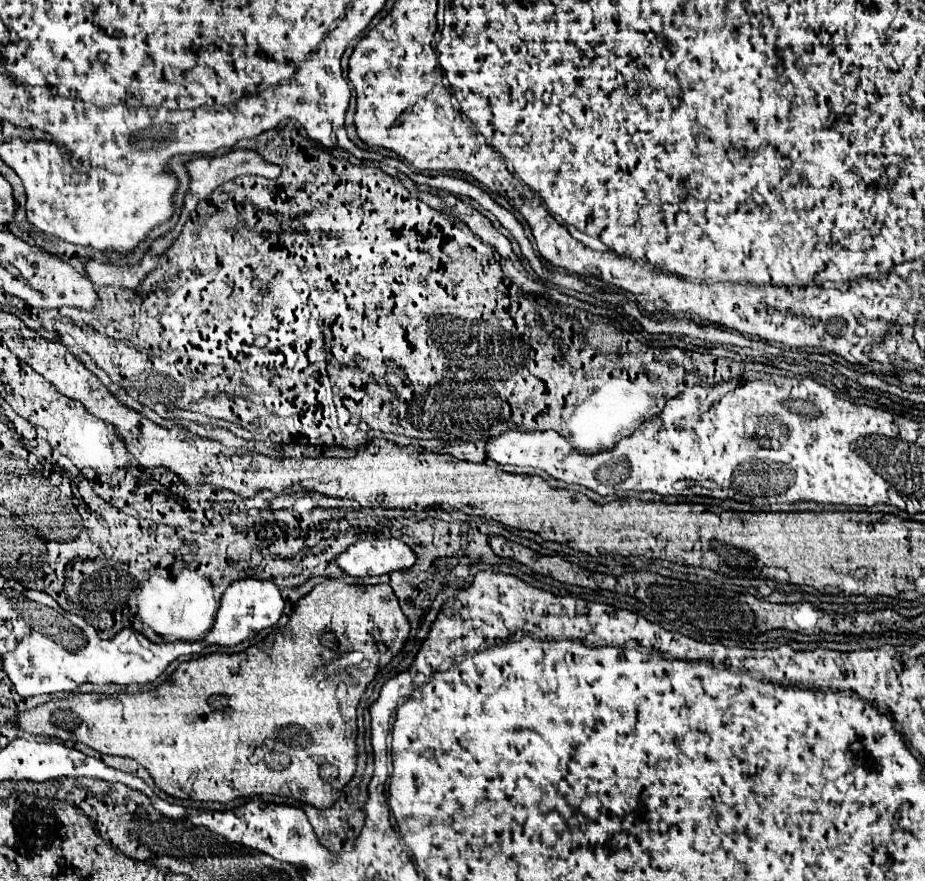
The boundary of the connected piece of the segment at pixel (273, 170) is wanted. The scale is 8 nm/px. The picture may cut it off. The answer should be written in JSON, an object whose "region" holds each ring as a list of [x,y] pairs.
{"region":[[[235,149],[235,151],[229,151],[227,155],[221,155],[221,157],[199,157],[199,159],[193,159],[187,163],[187,169],[191,173],[191,189],[187,191],[187,197],[185,197],[185,205],[181,209],[181,217],[179,217],[179,227],[185,225],[185,221],[189,219],[189,213],[197,207],[197,203],[201,199],[205,199],[211,191],[217,189],[217,185],[223,185],[239,175],[261,175],[261,177],[279,177],[281,175],[281,167],[275,165],[275,163],[269,163],[265,161],[257,151],[251,151],[251,149]]]}

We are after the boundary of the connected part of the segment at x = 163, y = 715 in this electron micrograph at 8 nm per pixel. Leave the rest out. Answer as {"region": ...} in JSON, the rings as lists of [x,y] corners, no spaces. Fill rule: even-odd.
{"region":[[[327,579],[325,583],[313,587],[313,591],[309,591],[305,597],[299,599],[297,609],[293,611],[293,619],[289,619],[285,627],[271,631],[263,639],[263,643],[255,643],[255,645],[247,647],[243,653],[233,653],[233,655],[211,653],[211,655],[203,655],[203,657],[185,661],[175,669],[175,673],[165,683],[161,683],[157,689],[143,691],[143,693],[133,693],[133,695],[131,693],[117,693],[117,695],[75,693],[75,695],[65,697],[65,699],[49,699],[47,703],[39,705],[39,707],[17,711],[13,723],[31,735],[53,737],[53,739],[61,739],[61,741],[79,741],[87,747],[93,747],[95,751],[99,751],[103,755],[121,755],[121,757],[135,759],[137,763],[141,763],[149,771],[155,785],[175,799],[193,799],[193,801],[203,801],[203,803],[209,803],[209,801],[229,803],[229,801],[239,799],[239,797],[251,799],[257,795],[279,795],[279,797],[293,797],[295,801],[301,801],[305,805],[313,805],[317,809],[325,809],[325,807],[331,807],[335,803],[335,799],[341,795],[341,789],[349,783],[349,779],[355,773],[355,757],[357,757],[357,745],[355,745],[357,713],[355,711],[357,711],[357,703],[359,703],[361,695],[365,693],[367,685],[373,681],[373,677],[379,669],[379,663],[389,663],[391,657],[395,657],[401,651],[407,635],[409,635],[409,621],[403,615],[393,589],[387,583],[381,583],[381,585],[347,585],[339,579]],[[349,653],[357,653],[361,657],[359,659],[347,659]]]}

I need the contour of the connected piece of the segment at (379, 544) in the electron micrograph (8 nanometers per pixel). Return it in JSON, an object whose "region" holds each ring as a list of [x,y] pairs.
{"region":[[[365,539],[349,545],[335,563],[347,575],[373,577],[411,567],[415,553],[399,539]]]}

